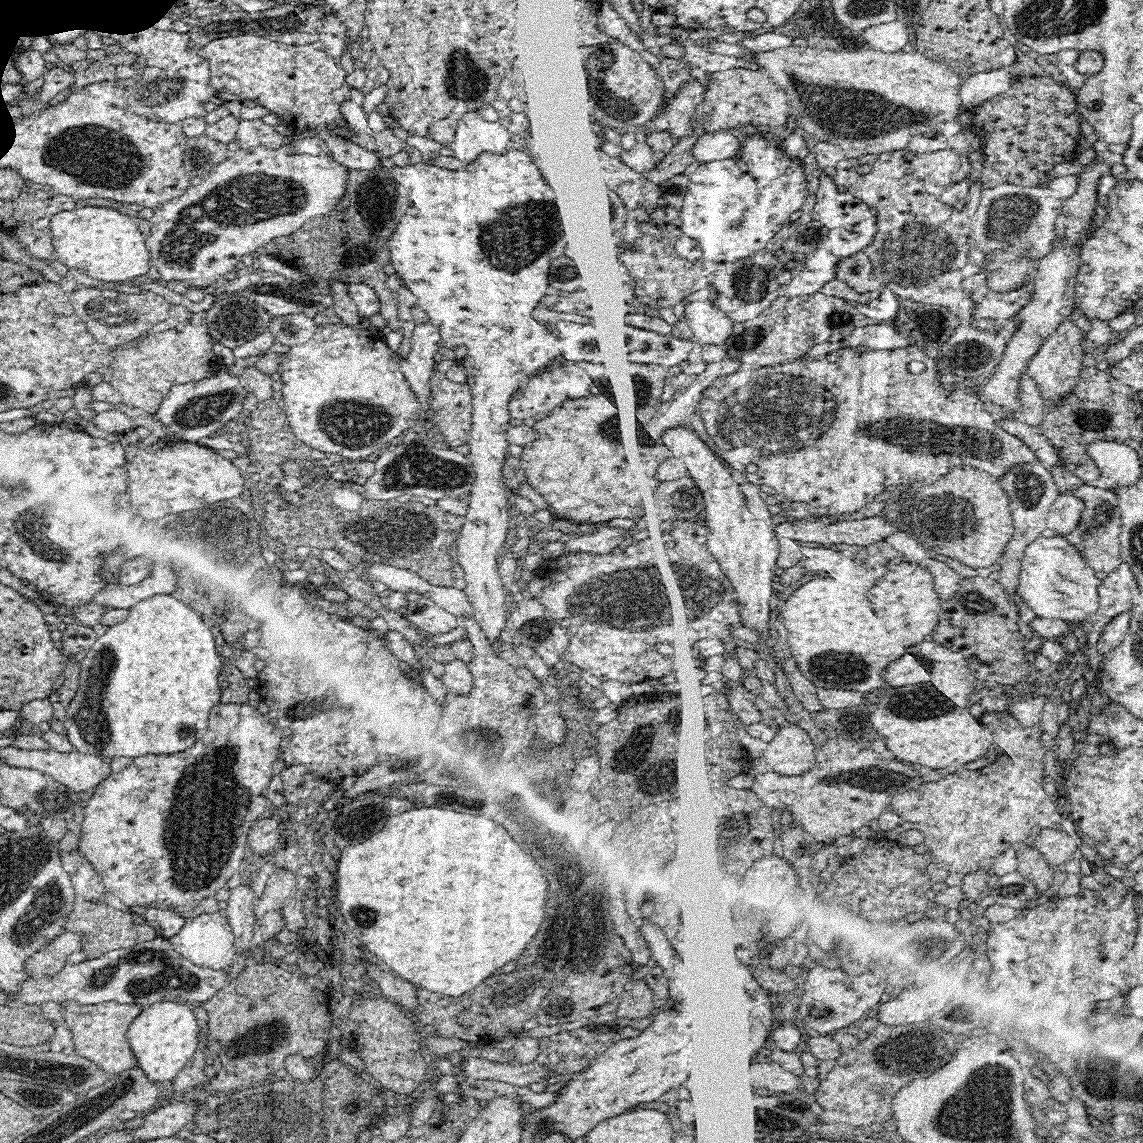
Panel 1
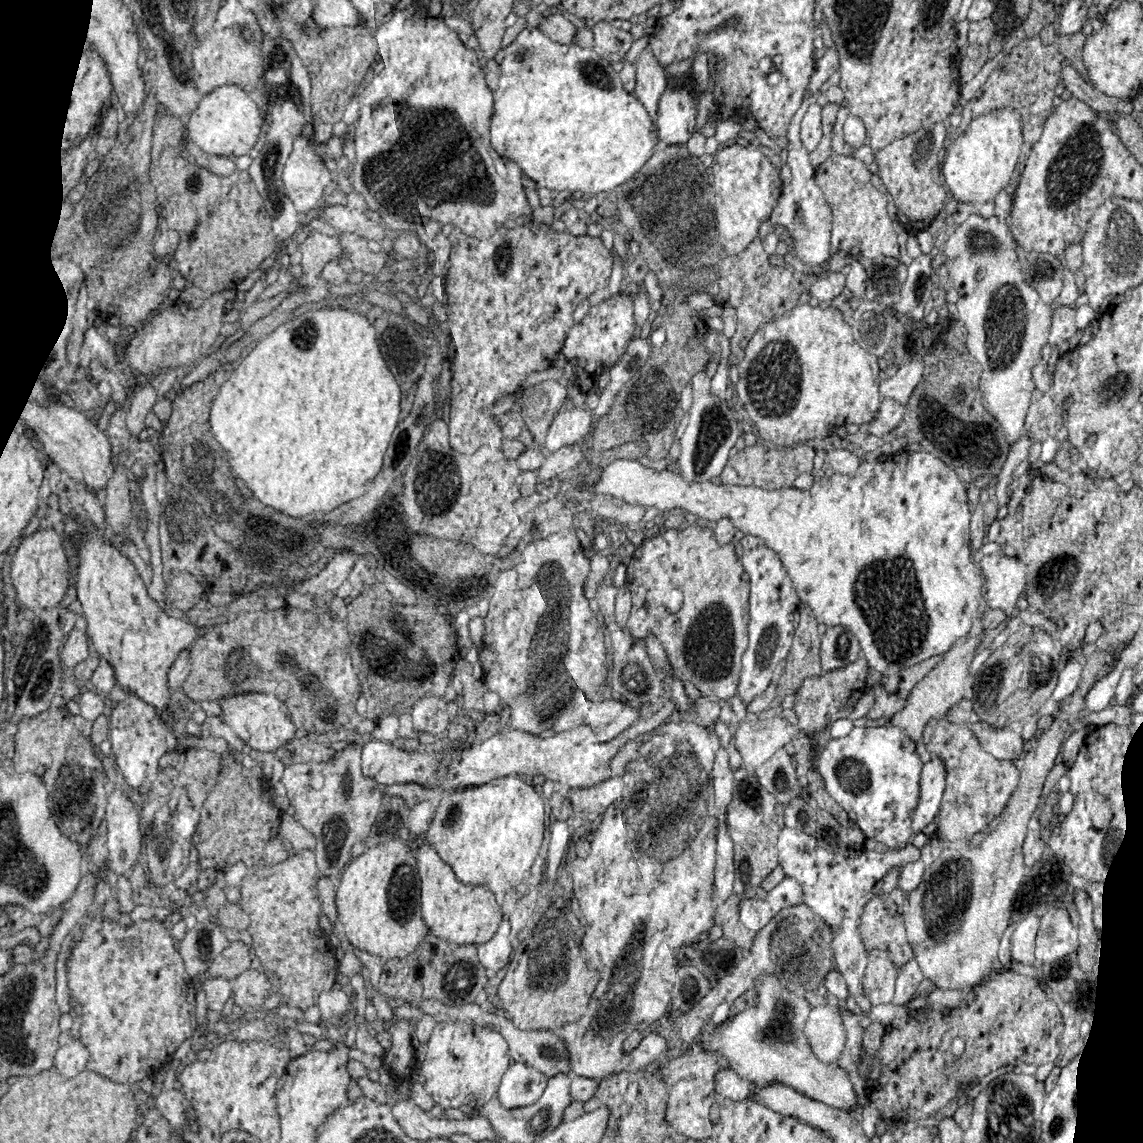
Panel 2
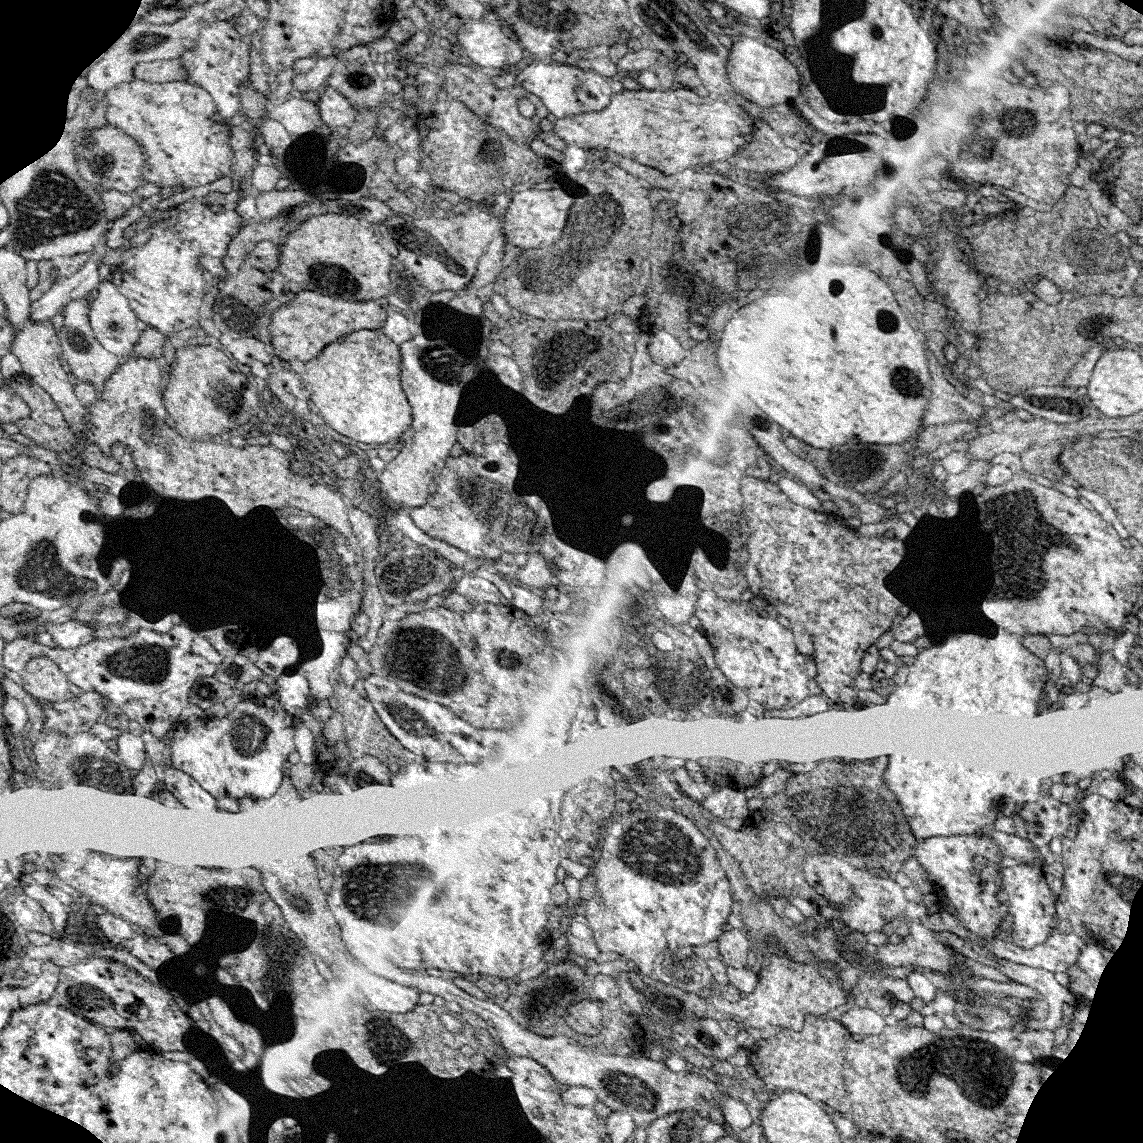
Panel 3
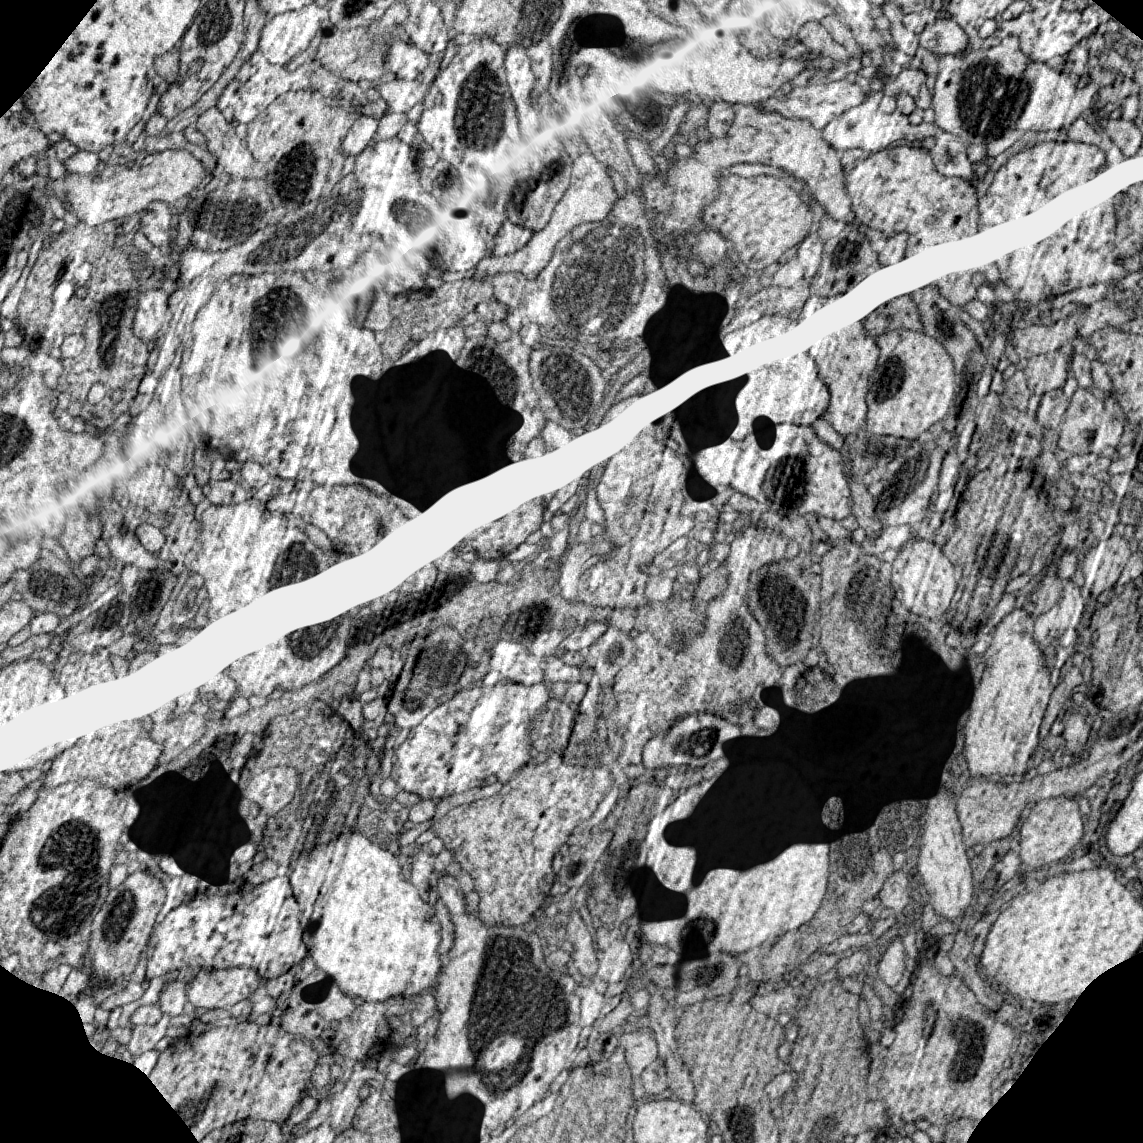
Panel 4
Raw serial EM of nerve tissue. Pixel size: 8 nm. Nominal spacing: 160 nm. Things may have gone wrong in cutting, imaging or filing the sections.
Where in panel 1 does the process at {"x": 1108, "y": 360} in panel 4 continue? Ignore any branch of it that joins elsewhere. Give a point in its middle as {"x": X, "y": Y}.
{"x": 1050, "y": 965}

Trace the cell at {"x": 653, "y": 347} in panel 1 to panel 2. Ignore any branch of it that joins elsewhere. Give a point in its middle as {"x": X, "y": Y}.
{"x": 774, "y": 611}

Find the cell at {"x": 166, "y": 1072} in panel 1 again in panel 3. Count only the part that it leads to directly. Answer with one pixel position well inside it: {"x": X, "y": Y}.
{"x": 1122, "y": 382}

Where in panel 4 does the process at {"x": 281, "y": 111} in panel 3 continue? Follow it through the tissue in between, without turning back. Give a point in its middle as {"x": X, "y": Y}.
{"x": 1048, "y": 371}

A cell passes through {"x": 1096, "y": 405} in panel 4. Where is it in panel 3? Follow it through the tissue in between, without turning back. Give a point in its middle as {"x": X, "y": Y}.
{"x": 354, "y": 76}

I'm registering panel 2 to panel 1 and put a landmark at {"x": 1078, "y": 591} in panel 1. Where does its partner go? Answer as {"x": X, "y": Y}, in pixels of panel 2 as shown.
{"x": 445, "y": 1077}

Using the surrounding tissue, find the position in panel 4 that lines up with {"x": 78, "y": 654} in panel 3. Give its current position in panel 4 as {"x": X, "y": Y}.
{"x": 496, "y": 55}

